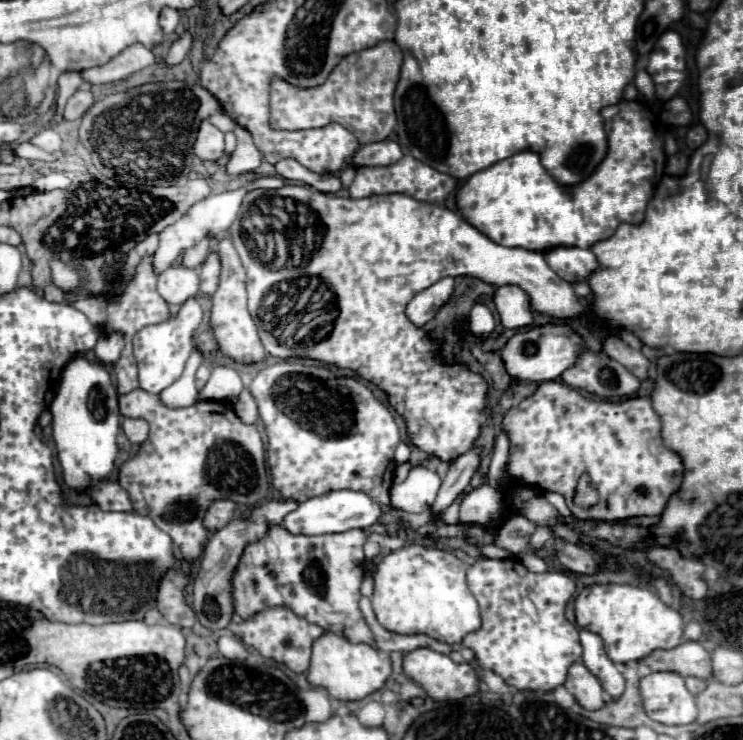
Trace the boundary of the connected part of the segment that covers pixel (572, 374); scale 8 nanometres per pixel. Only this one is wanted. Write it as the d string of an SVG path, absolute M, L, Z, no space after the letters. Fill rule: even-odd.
M590 350L582 354L582 360L574 368L568 368L562 374L562 382L600 398L624 398L636 394L640 388L640 380L622 364L604 352Z

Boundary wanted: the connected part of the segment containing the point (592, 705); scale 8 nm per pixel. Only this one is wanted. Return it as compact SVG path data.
M574 662L570 666L564 686L586 710L598 710L604 706L604 688L582 662Z

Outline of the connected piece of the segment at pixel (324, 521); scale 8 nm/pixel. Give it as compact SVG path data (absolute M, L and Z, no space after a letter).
M334 490L322 496L314 496L306 502L302 502L294 512L290 512L282 526L288 528L292 534L330 534L330 532L346 532L352 528L368 528L382 520L386 512L382 510L382 504L372 500L366 492L354 492L354 490Z

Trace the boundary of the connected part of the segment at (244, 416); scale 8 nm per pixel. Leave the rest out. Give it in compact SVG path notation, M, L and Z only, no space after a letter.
M244 388L242 394L238 396L238 402L234 404L234 410L236 410L236 414L240 416L242 422L248 422L248 424L258 422L258 404L256 404L256 400L250 394L248 388Z

